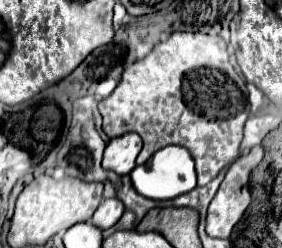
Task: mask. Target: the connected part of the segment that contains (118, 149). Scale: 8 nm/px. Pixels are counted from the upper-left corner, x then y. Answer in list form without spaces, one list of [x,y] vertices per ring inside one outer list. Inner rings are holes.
[[[135,132],[109,140],[103,154],[103,168],[117,174],[129,174],[135,168],[135,158],[141,152],[141,138]]]

